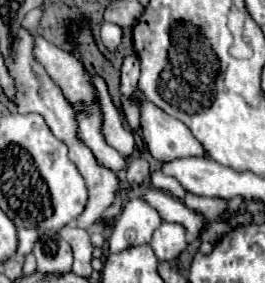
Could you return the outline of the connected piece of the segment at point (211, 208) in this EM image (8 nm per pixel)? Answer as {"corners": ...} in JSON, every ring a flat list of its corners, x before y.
{"corners":[[185,192,183,202,189,208,193,208,195,212,201,212,203,216,207,216,209,220,215,220,221,214,221,210,227,206,227,202,221,202,221,198,201,198,201,196,189,194,189,192]]}

